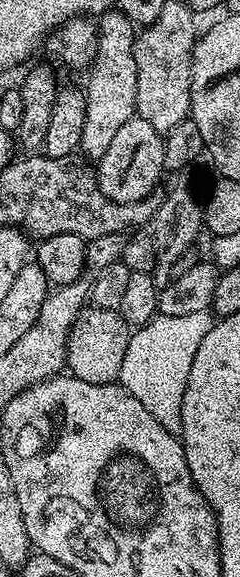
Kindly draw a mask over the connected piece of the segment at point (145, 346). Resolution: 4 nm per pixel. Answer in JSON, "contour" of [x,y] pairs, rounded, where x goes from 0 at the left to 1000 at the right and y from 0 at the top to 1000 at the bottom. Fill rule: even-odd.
{"contour":[[[867,537],[742,549],[696,549],[679,544],[642,548],[542,579],[513,633],[500,634],[500,666],[600,705],[625,704],[621,692],[721,692],[721,723],[746,726],[796,626],[879,567]]]}

